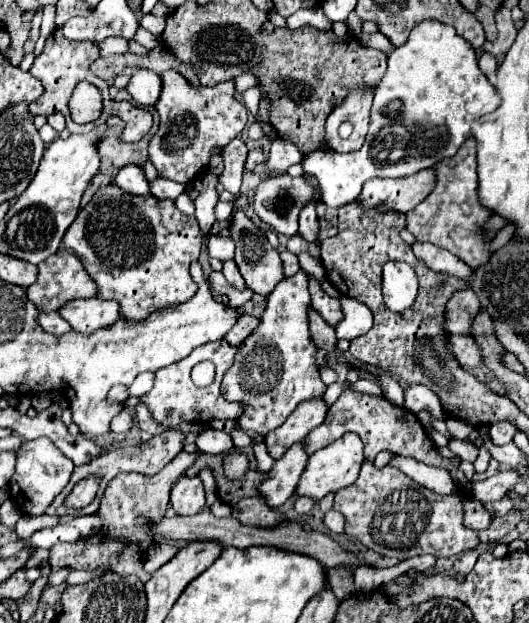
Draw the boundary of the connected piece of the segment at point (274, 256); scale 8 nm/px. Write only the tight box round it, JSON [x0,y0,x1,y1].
[231,212,285,296]

